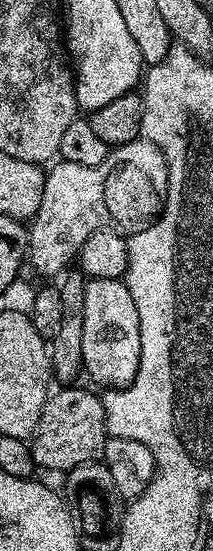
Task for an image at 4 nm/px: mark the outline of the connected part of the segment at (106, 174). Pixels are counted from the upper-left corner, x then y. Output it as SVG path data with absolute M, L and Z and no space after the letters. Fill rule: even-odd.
M139 139L111 148L98 166L59 160L50 168L40 207L27 232L29 264L42 275L59 276L73 257L75 260L83 243L101 229L123 235L139 233L162 215L168 167L165 155L151 141Z

